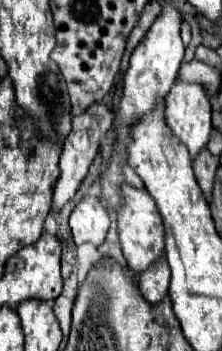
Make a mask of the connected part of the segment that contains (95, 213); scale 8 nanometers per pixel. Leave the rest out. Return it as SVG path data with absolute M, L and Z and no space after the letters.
M86 195L70 213L70 229L76 245L80 243L94 243L96 247L102 245L110 227L110 217L102 207L98 197Z

